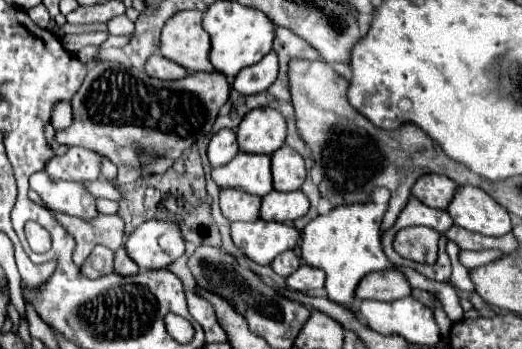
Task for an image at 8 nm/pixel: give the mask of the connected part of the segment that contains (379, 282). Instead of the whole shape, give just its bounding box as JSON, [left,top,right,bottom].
[356,270,412,302]

